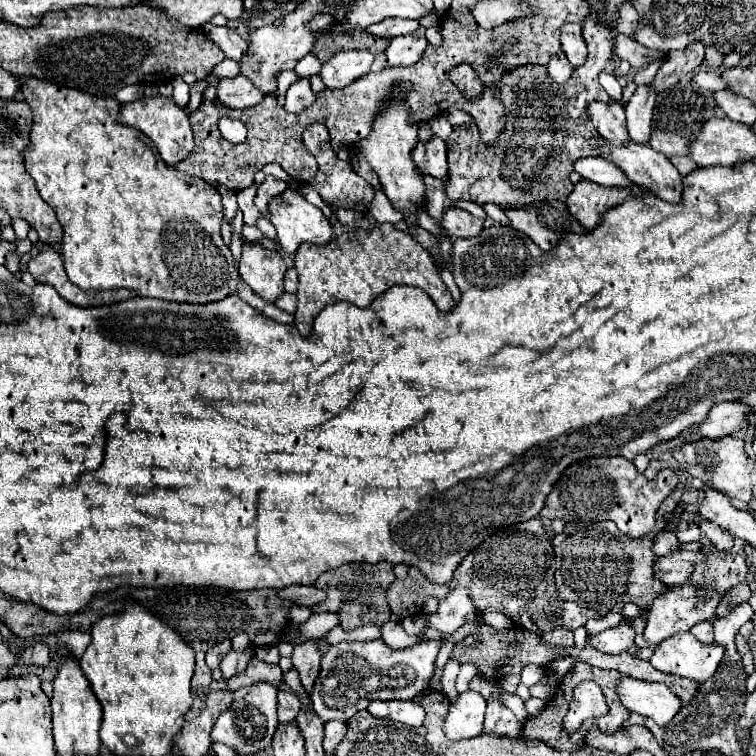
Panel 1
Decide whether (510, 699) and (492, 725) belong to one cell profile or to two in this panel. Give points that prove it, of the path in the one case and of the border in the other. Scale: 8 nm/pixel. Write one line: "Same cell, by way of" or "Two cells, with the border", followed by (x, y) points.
Two cells, with the border (502, 698), (504, 705), (511, 709), (511, 712), (515, 714), (515, 716), (517, 717), (519, 722), (522, 723), (522, 725)

